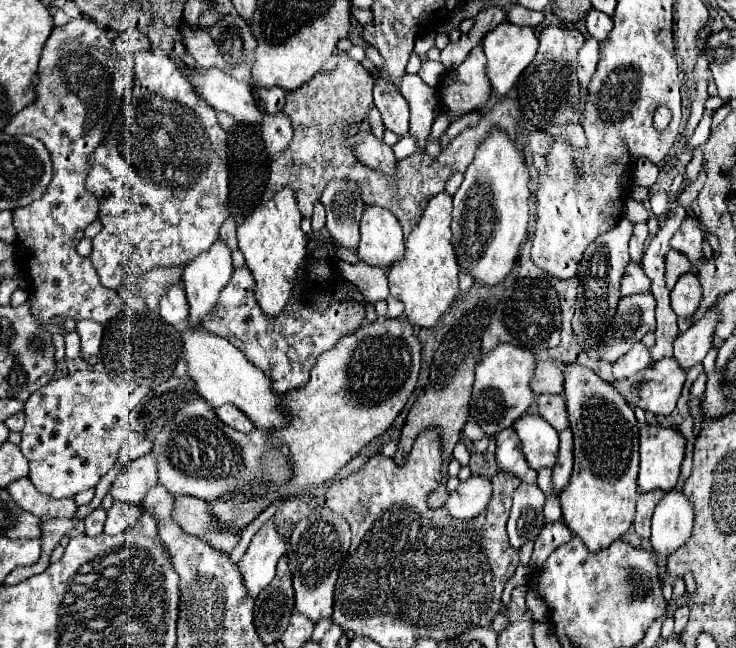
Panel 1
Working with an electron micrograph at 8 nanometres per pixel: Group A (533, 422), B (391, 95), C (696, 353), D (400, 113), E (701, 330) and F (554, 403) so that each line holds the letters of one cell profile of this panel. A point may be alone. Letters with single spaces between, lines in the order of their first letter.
A
B D
C E
F

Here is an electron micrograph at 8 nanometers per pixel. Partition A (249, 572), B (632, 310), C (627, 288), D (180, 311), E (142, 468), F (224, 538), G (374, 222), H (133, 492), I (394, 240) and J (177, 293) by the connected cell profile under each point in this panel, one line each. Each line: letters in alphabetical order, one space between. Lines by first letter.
A
B
C
D J
E H
F
G I

